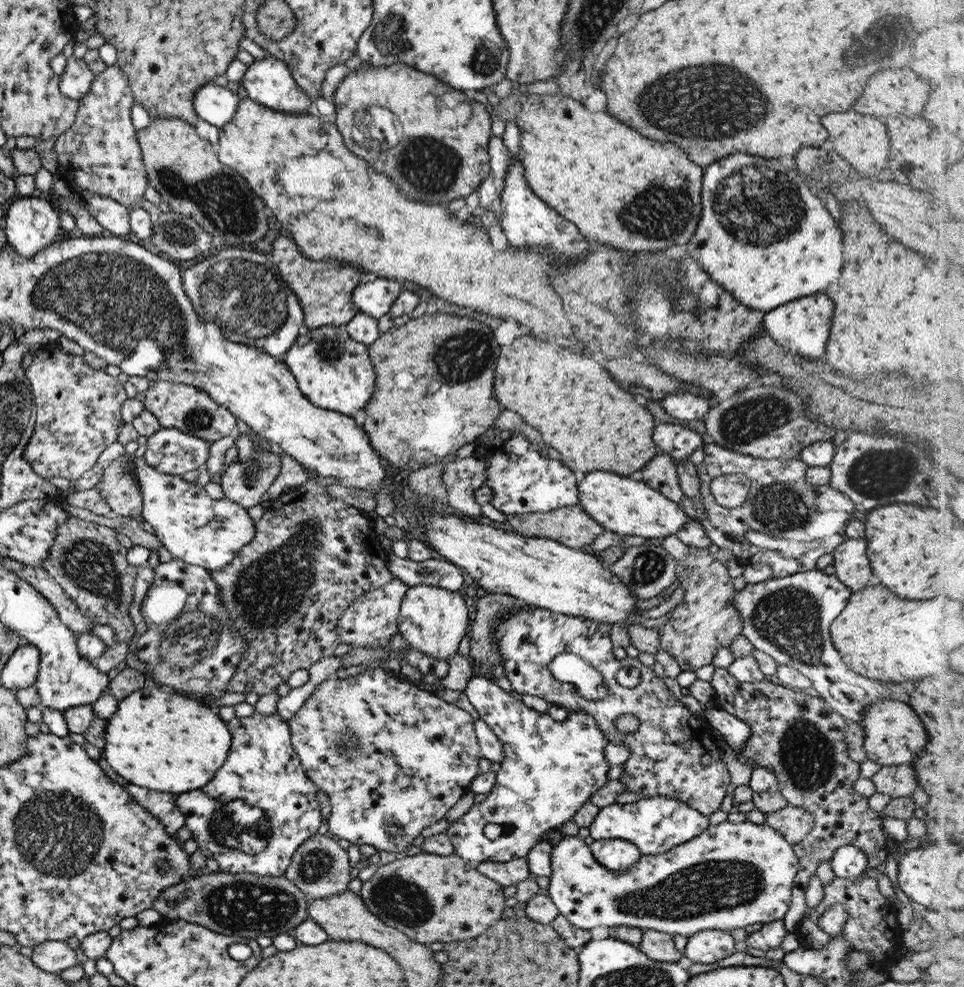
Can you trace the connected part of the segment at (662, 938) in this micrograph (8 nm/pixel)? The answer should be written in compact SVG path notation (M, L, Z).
M643 930L637 948L647 958L657 962L676 963L681 956L673 946L672 936L656 930Z

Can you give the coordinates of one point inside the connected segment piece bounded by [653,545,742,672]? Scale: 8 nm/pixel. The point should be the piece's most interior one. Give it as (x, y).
(705, 619)

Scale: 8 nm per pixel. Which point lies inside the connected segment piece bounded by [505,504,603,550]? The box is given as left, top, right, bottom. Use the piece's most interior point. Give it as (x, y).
(571, 526)

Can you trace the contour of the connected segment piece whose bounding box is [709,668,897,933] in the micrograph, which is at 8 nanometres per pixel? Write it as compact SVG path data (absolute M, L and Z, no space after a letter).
M717 668L713 671L713 676L709 680L709 685L714 690L713 700L711 704L718 709L723 709L725 712L732 714L735 718L741 720L745 723L751 732L749 734L749 742L743 744L743 750L741 751L742 756L748 758L752 762L752 766L767 768L772 771L775 775L778 790L777 793L781 793L782 797L786 800L787 804L796 806L800 809L805 809L813 817L813 828L799 841L795 844L792 844L793 852L795 853L796 859L798 860L798 869L793 877L791 884L791 898L790 905L788 906L787 912L782 916L783 924L787 933L791 933L795 926L798 924L799 919L806 912L806 904L804 893L809 884L809 879L811 875L815 874L817 868L821 861L829 862L831 855L835 852L836 848L845 845L851 845L859 850L862 850L866 854L867 866L868 868L875 868L876 870L883 871L884 865L886 864L886 858L896 850L897 845L893 840L891 840L882 829L882 815L880 812L875 812L868 807L868 797L858 795L854 788L854 782L860 777L859 776L859 763L853 762L848 756L845 750L845 742L843 742L843 732L844 726L846 725L846 720L840 715L837 714L832 708L827 706L827 703L819 696L814 693L805 690L796 690L787 686L781 685L779 682L776 682L774 679L765 678L760 682L755 683L741 683L737 680L734 680L723 668Z

